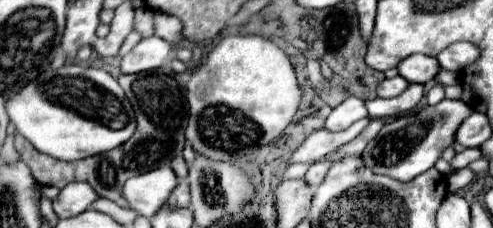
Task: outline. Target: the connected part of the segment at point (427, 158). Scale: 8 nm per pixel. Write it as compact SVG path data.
M444 99L438 105L424 107L422 111L414 115L402 115L402 117L390 119L386 121L378 137L374 137L366 145L362 153L362 161L368 169L372 169L378 175L386 175L402 183L412 181L420 173L434 167L440 153L452 145L454 133L460 127L460 121L464 121L464 117L468 117L470 113L472 109L468 107L468 103Z

